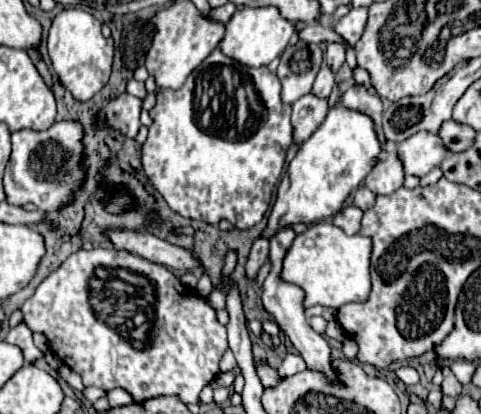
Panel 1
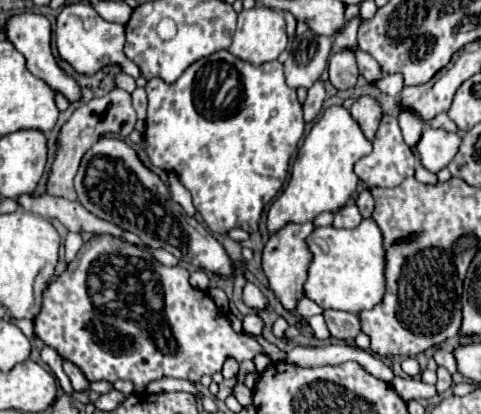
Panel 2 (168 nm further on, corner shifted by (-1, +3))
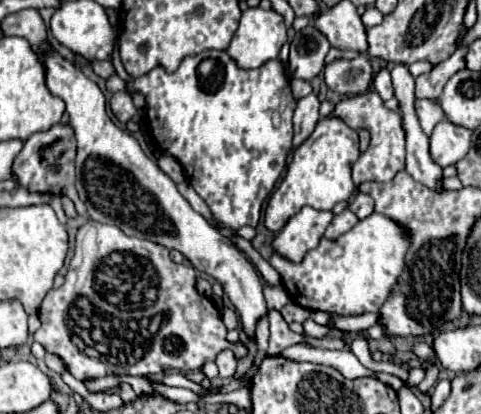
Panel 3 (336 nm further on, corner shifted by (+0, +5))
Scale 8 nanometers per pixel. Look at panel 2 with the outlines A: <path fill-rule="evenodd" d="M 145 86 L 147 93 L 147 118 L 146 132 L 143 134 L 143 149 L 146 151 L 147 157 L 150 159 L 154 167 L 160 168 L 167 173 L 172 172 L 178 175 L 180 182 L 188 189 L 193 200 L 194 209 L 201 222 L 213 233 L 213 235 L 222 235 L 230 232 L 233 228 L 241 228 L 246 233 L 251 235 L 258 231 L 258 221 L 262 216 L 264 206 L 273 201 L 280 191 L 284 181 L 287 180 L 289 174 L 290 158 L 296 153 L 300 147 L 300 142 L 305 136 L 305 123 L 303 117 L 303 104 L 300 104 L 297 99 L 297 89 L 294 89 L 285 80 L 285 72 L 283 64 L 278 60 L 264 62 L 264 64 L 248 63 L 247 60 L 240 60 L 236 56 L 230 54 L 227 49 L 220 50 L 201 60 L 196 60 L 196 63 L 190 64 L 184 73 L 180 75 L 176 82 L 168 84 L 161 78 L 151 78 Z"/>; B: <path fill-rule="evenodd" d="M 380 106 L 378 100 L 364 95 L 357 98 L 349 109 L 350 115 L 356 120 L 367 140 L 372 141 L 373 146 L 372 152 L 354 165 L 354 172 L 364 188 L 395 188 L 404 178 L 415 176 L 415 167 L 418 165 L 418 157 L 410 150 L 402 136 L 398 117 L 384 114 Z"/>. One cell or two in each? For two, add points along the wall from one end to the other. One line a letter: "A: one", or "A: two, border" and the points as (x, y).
A: one
B: two, border (383, 113), (378, 127), (372, 140)

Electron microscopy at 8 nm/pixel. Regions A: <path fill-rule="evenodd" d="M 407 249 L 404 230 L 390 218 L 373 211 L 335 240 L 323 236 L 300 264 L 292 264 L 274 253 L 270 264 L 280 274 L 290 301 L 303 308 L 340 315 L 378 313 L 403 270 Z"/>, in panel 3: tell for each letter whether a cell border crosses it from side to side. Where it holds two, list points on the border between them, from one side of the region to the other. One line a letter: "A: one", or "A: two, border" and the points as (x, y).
A: one

